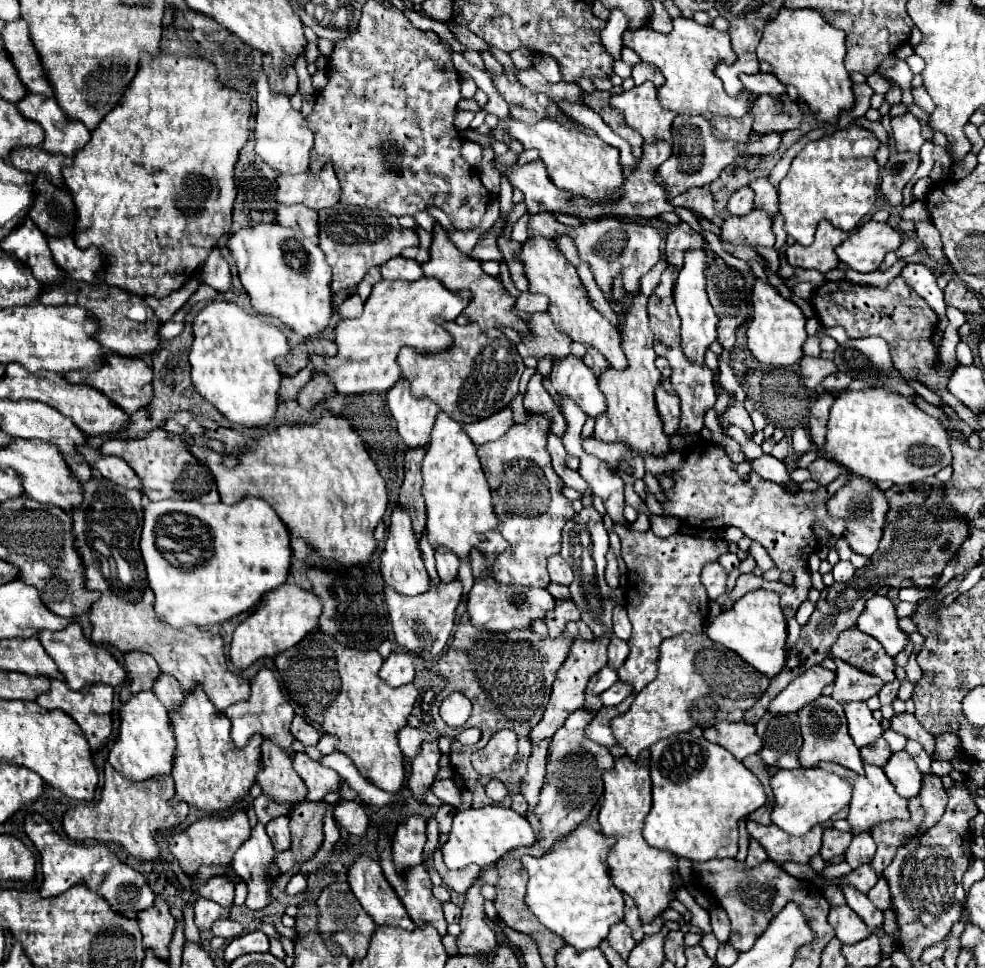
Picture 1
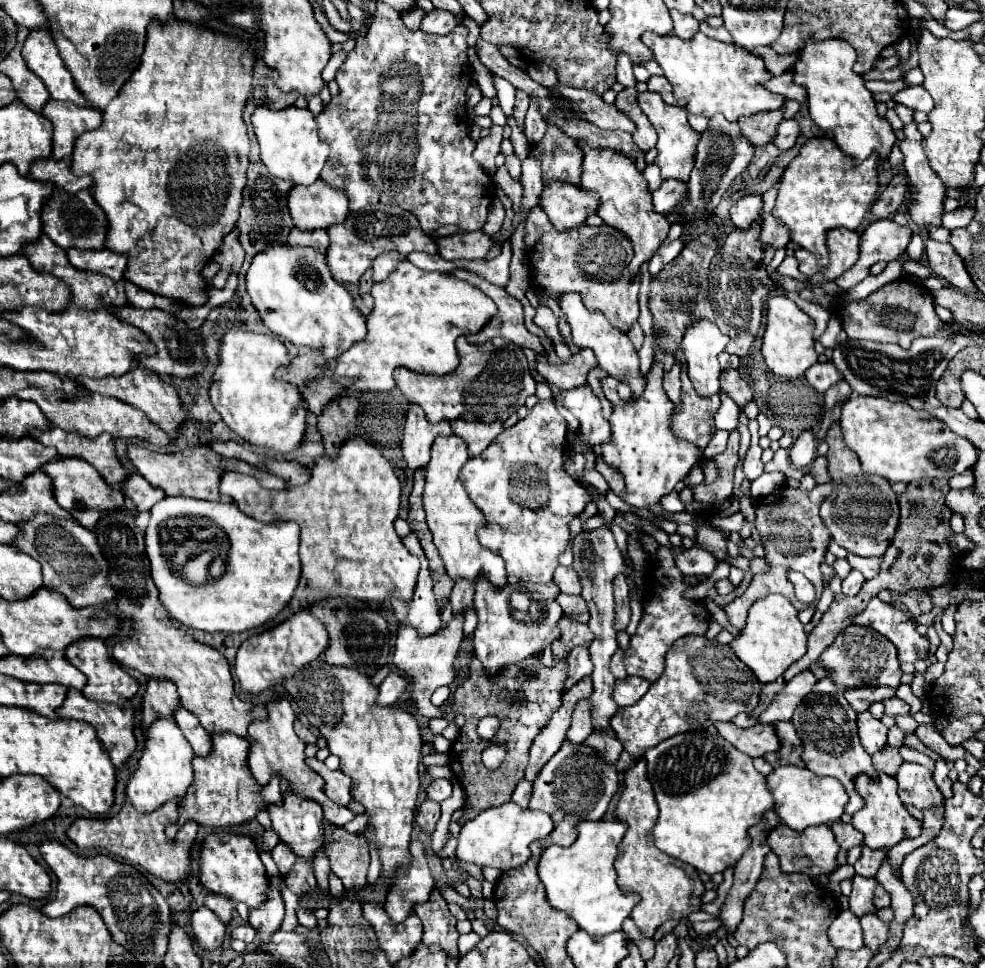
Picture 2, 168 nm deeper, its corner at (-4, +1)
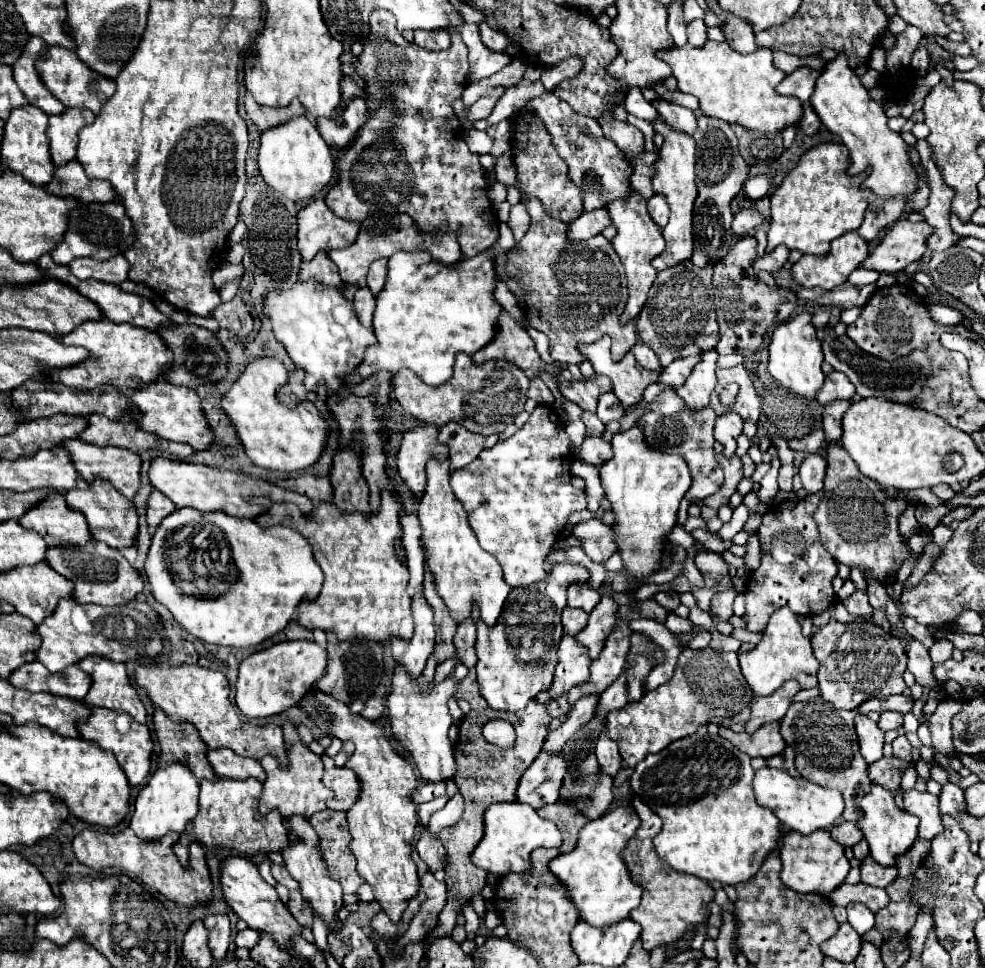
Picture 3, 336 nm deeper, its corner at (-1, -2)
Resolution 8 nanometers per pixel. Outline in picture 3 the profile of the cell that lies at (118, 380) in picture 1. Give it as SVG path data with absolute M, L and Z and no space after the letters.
M155 382L143 390L135 390L131 400L139 406L141 414L137 414L137 420L143 430L171 442L189 444L195 450L207 450L213 444L215 436L207 424L201 398L197 396L195 390L185 386L173 386L169 382Z

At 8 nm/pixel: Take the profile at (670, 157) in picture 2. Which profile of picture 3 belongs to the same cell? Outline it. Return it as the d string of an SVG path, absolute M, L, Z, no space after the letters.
M663 118L655 120L657 132L665 136L665 142L661 146L661 154L657 160L657 176L653 178L653 190L667 198L669 204L669 224L663 230L663 236L667 240L667 248L657 260L653 260L655 270L665 270L671 266L677 266L685 260L691 260L693 252L693 202L697 198L697 186L695 186L695 140L683 132L671 130Z

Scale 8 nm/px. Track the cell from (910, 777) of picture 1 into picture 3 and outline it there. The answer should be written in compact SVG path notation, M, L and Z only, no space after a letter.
M909 790L903 794L905 800L905 810L909 814L915 814L919 822L919 838L921 840L933 840L937 834L941 834L943 824L941 824L941 812L939 812L939 798L929 794L929 792L917 792Z

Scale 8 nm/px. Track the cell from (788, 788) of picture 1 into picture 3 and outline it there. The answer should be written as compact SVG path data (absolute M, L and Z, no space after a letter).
M761 768L753 778L755 798L761 806L773 810L773 814L781 820L789 830L797 830L801 834L811 834L815 830L831 830L835 820L843 814L843 796L837 790L821 788L803 778L791 778L785 770L777 768Z

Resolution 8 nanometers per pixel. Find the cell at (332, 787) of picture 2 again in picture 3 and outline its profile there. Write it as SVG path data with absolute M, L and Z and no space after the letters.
M323 756L323 764L325 764L323 782L325 782L325 786L329 786L335 792L331 810L343 810L343 808L349 810L361 794L357 776L353 774L353 770L349 770L345 766L341 766L341 768L335 766L333 758L329 758L329 756Z

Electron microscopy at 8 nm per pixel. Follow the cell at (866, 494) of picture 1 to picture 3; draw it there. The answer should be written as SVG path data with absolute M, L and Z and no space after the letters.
M841 444L827 446L827 476L825 496L815 510L815 522L821 544L839 562L849 568L859 568L863 574L869 572L879 584L893 584L899 568L913 556L909 544L899 534L899 514L905 512L903 500L885 498L881 486L871 478L865 478L851 456Z

